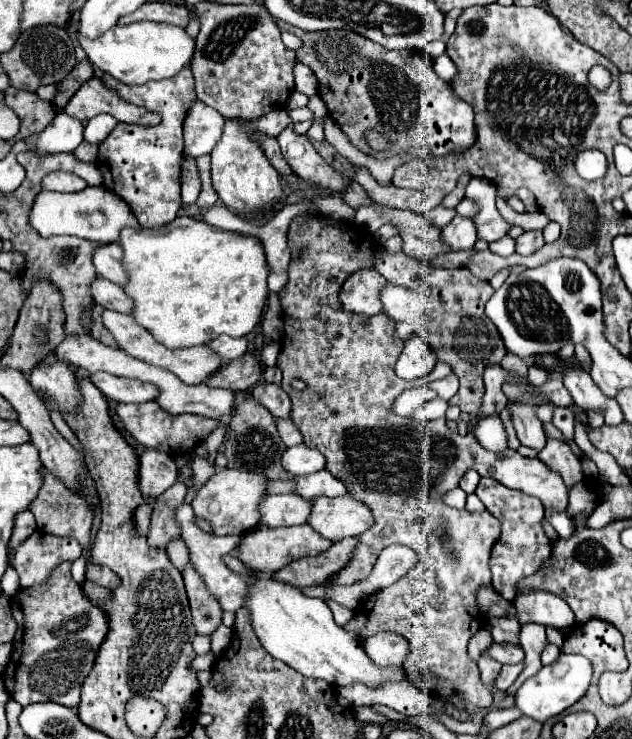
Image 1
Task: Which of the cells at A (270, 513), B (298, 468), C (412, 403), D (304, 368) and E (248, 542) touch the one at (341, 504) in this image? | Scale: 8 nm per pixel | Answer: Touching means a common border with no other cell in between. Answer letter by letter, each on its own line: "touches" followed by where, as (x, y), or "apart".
A: touches (309, 511)
B: apart
C: apart
D: touches (369, 510)
E: touches (318, 533)

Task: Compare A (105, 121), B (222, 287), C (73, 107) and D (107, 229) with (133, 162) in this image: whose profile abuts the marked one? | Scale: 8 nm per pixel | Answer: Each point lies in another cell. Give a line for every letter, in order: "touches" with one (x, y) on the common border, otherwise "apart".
A: touches (109, 133)
B: touches (159, 225)
C: touches (132, 104)
D: touches (125, 202)

